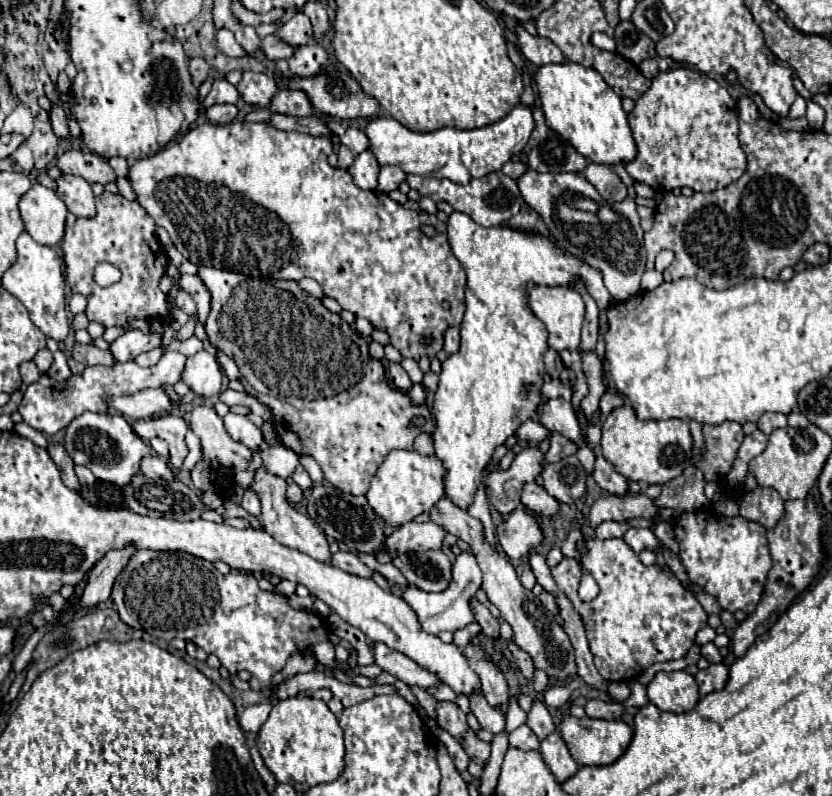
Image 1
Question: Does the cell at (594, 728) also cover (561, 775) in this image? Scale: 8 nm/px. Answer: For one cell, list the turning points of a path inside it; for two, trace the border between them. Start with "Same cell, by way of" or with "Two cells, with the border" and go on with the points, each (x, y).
Two cells, with the border (558, 729), (572, 754), (572, 759), (579, 766)

